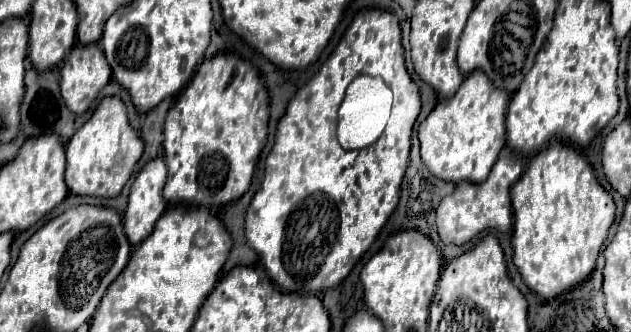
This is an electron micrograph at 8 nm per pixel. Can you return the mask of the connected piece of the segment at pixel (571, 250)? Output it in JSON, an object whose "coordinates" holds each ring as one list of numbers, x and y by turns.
{"coordinates":[[551,142,545,150,529,158,523,176,511,186,513,208,513,262,519,268,525,284,549,300,571,286,583,282,595,268,595,260,615,218,615,204,609,192,599,184,589,160,565,142]]}

